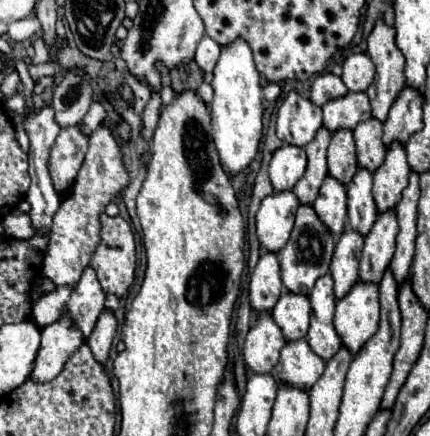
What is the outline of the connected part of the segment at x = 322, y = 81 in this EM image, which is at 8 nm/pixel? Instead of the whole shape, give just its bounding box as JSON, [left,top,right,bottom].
[310,72,348,106]

